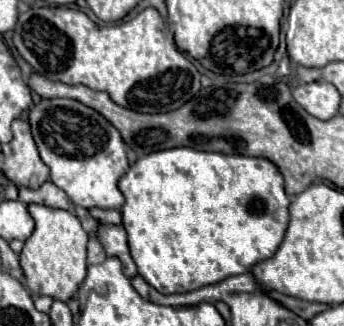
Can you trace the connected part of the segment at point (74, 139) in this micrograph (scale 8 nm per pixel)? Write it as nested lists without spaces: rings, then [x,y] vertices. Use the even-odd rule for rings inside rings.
[[[51,98],[37,102],[29,112],[29,124],[37,142],[41,160],[51,170],[51,182],[59,186],[75,206],[119,210],[125,202],[117,188],[119,178],[127,172],[125,144],[117,128],[99,112],[71,98]]]

